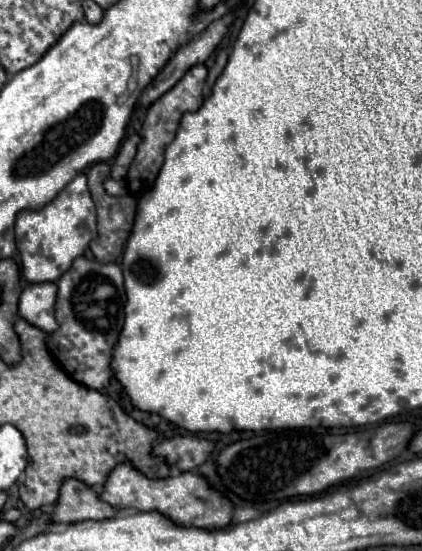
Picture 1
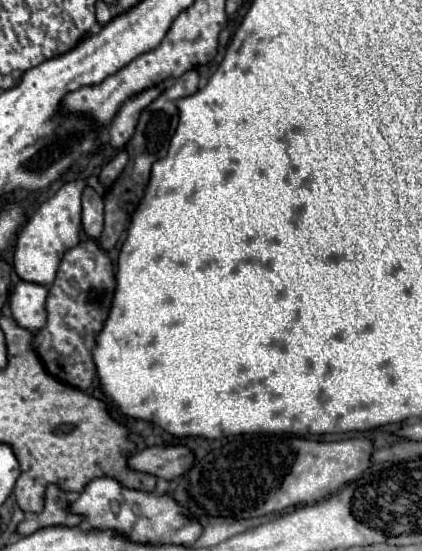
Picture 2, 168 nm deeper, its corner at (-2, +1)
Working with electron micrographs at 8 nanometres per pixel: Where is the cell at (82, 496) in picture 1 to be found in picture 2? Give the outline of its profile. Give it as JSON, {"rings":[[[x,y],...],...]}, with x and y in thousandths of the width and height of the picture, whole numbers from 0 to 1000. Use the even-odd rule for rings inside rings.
{"rings":[[[116,880],[107,887],[107,924],[92,935],[64,938],[40,953],[45,971],[73,971],[97,956],[182,956],[197,942],[187,935],[168,935],[159,927],[159,909],[149,891],[135,880]]]}

